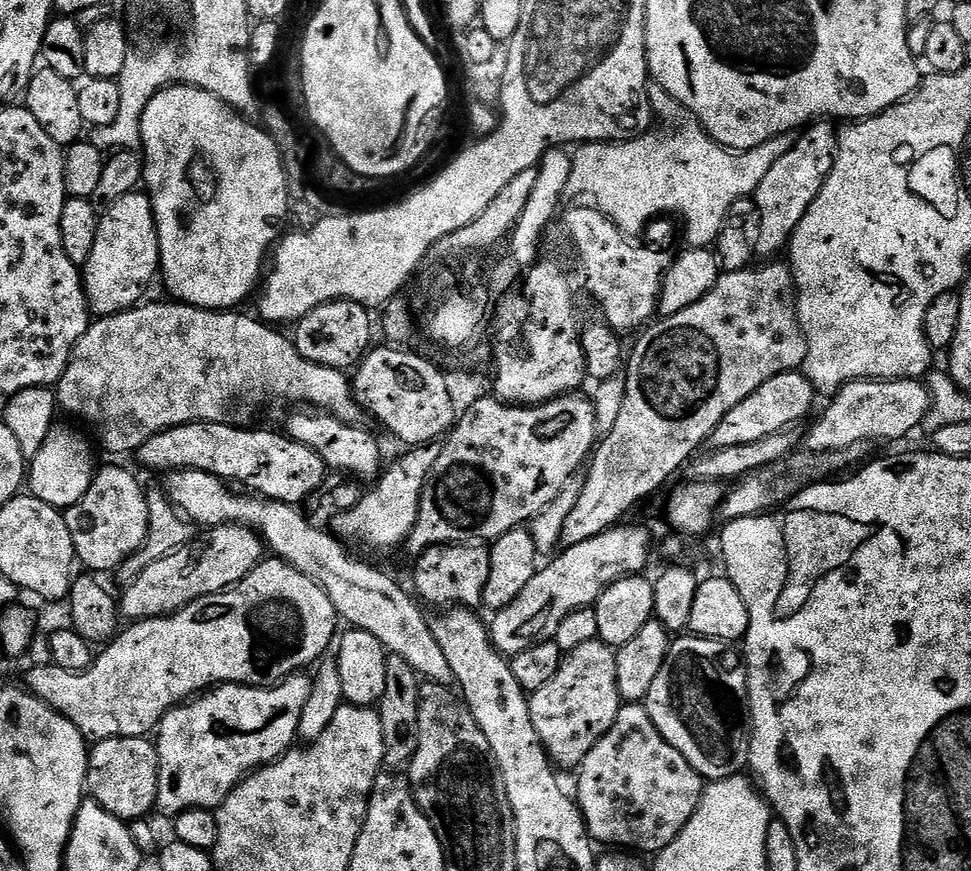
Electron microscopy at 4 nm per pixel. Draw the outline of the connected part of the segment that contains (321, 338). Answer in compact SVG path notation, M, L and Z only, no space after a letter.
M331 300L314 310L310 310L310 314L306 314L294 325L294 331L296 331L294 343L298 354L302 354L302 358L306 358L318 366L330 366L341 370L355 369L356 365L364 359L370 345L373 343L373 341L371 342L372 320L368 317L368 312L369 309L365 305L349 300Z

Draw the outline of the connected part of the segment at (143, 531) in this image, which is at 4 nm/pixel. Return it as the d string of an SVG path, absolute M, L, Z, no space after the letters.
M104 468L95 473L92 485L76 504L63 509L70 538L74 538L76 559L92 574L116 568L131 552L139 553L148 537L148 498L146 488L124 468Z

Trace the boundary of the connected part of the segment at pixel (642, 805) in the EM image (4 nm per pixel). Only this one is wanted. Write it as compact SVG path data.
M640 702L625 703L618 710L610 730L606 730L604 737L588 751L586 758L580 763L578 775L580 777L576 780L574 799L584 815L588 835L597 845L614 844L610 846L631 850L636 854L658 854L663 848L670 846L670 842L674 842L674 838L682 834L694 810L698 810L698 802L706 787L704 777L694 771L690 762L686 762L686 758L682 758L682 754L678 754L678 750L674 750L674 746L670 746L666 738L662 738L647 707Z

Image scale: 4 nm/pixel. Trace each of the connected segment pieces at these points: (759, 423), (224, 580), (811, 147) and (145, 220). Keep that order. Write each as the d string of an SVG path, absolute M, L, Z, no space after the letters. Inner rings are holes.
M803 371L783 372L770 382L762 382L750 398L738 402L726 418L714 430L710 441L713 449L725 448L726 446L746 446L746 442L758 442L758 438L766 438L770 434L778 434L791 429L812 408L812 399L817 399L818 393L811 382L806 379Z
M221 524L219 528L211 529L209 536L212 537L208 541L193 539L168 556L145 563L145 568L125 590L124 597L119 597L119 611L123 615L125 612L129 616L127 619L132 622L168 616L198 598L231 588L256 568L266 552L264 541L253 531L247 533L249 548L240 552L240 539L246 536L246 532L239 524Z
M832 122L809 123L793 139L790 150L786 150L786 154L782 154L782 158L778 158L770 170L766 170L766 178L758 182L754 193L756 212L760 215L760 229L754 232L754 252L757 257L772 258L775 252L783 253L798 222L802 222L814 198L818 198L836 161L838 128L835 126Z
M140 190L118 198L118 202L103 209L94 250L90 250L90 258L82 265L89 309L101 317L116 316L127 308L137 307L145 299L148 283L157 279L159 266L160 247L151 198Z

